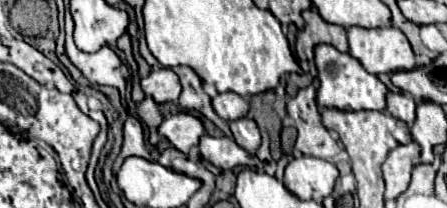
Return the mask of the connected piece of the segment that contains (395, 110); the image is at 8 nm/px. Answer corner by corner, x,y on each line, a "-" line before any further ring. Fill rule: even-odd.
389,92
389,96
387,96
387,110
389,110
395,118
407,122
409,126
411,126
413,120
415,120
415,100
413,100
411,96
391,94
391,92

